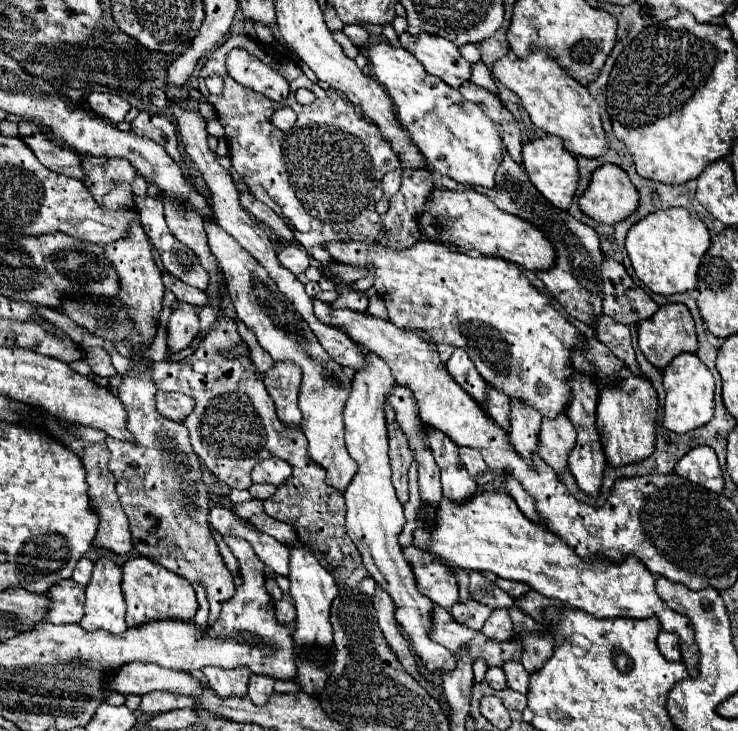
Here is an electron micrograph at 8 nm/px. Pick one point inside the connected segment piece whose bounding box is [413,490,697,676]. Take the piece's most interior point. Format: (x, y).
(488, 532)

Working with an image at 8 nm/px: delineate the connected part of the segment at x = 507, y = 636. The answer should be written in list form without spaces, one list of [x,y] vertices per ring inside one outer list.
[[[497,608],[489,616],[481,632],[485,632],[485,636],[489,636],[491,640],[511,640],[511,630],[513,626],[511,626],[509,612],[505,608]]]

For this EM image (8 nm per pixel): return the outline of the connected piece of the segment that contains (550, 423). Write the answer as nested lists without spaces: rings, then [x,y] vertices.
[[[564,413],[555,418],[543,418],[539,430],[539,456],[557,472],[561,474],[567,466],[569,448],[575,444],[575,428],[571,420]]]

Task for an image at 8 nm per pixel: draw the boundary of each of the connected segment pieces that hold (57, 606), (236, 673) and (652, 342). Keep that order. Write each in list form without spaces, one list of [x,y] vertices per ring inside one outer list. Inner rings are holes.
[[[73,578],[55,584],[47,592],[47,598],[51,600],[47,614],[51,624],[69,624],[81,620],[85,610],[85,586],[77,584]]]
[[[207,666],[203,670],[207,676],[211,688],[215,690],[217,696],[229,698],[229,696],[245,696],[247,694],[247,682],[249,682],[249,668],[233,668],[233,670],[223,670],[215,666]]]
[[[665,304],[649,320],[641,320],[639,322],[639,348],[645,354],[645,358],[659,370],[663,370],[677,354],[695,352],[697,336],[695,336],[695,322],[689,314],[689,308],[685,304]]]

